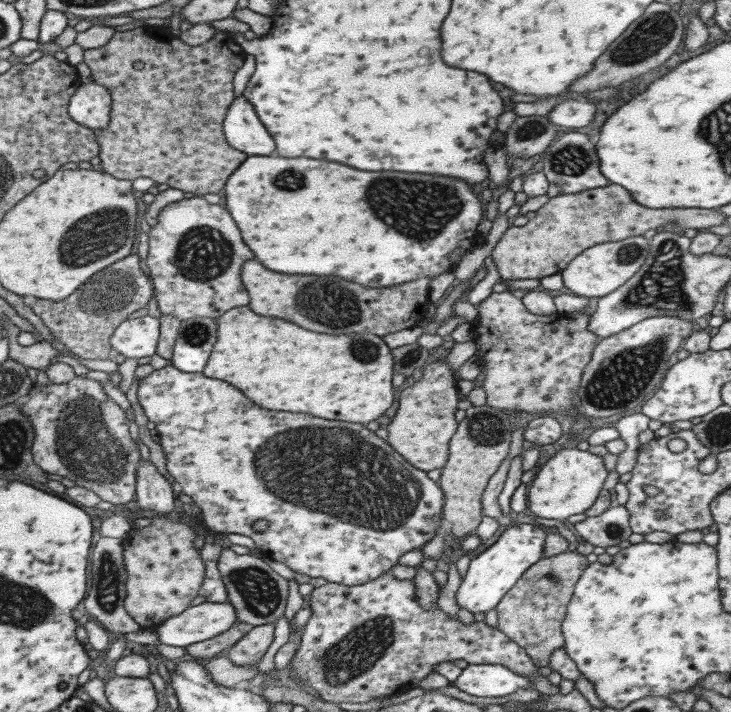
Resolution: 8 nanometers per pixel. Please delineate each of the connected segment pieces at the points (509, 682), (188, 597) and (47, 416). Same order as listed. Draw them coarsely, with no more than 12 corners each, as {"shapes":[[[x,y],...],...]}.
{"shapes":[[[491,663],[468,664],[451,683],[471,696],[507,696],[532,682]],[[165,515],[123,539],[125,613],[143,629],[197,598],[205,565]],[[77,375],[19,401],[39,468],[134,501],[126,412]]]}

